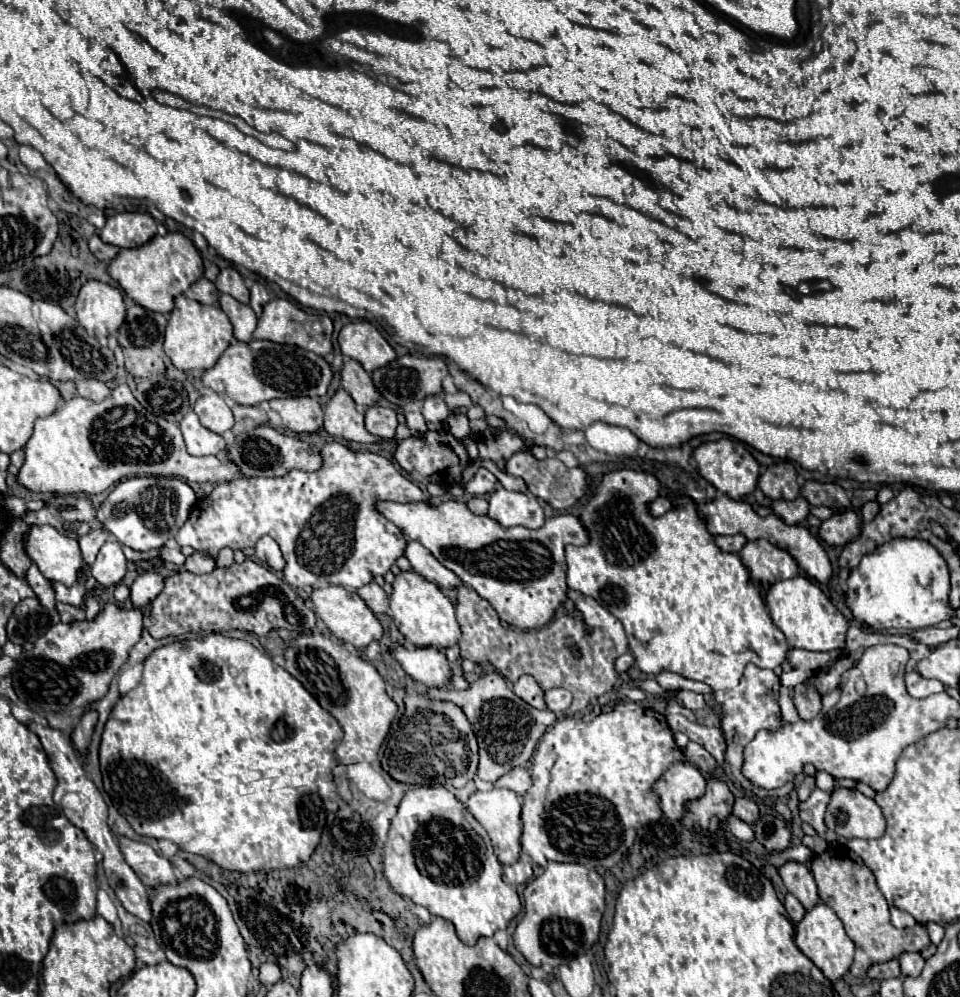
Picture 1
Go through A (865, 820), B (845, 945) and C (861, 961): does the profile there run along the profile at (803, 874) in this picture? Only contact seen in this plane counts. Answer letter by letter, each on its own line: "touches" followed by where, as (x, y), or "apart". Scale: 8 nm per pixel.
A: apart
B: touches (812, 906)
C: touches (814, 881)

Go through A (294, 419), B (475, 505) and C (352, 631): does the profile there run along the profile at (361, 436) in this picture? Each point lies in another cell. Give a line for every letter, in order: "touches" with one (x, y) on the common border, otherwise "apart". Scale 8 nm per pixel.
A: touches (323, 417)
B: apart
C: apart

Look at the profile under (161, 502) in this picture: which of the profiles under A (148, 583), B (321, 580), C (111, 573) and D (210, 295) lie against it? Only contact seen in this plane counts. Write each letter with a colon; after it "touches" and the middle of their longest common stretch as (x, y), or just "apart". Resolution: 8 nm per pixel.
A: apart
B: touches (186, 520)
C: touches (117, 541)
D: apart

